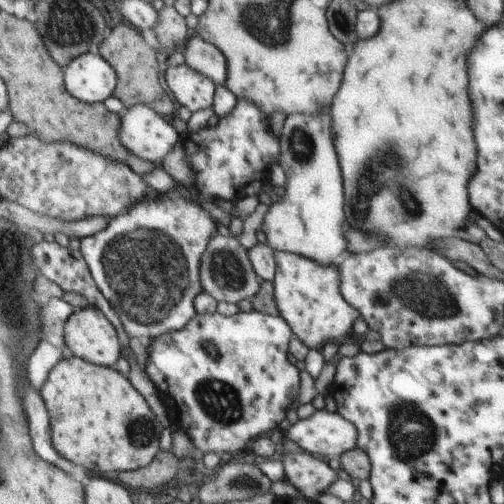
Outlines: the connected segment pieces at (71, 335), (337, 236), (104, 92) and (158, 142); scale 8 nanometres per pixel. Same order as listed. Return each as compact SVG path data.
M89 305L74 311L64 326L64 340L68 354L78 356L92 364L115 368L116 361L121 357L121 344L118 342L114 325L98 310Z
M294 112L287 116L280 136L280 164L286 175L284 194L278 202L270 206L262 220L261 230L267 238L267 244L276 252L287 252L306 256L308 260L320 266L338 265L346 256L346 218L344 218L344 190L342 190L342 174L338 166L338 154L332 136L332 122L328 114L302 114Z
M98 51L81 54L62 69L68 94L83 103L103 102L117 87L117 72Z
M144 104L124 109L119 117L116 132L120 144L138 158L156 162L161 167L162 160L170 154L179 139L172 124Z

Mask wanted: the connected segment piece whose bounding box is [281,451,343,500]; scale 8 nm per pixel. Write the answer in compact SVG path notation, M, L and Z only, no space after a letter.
M306 451L286 452L281 460L290 484L308 500L316 500L320 490L343 477L343 474L338 474L342 472L336 474L323 459L310 456Z

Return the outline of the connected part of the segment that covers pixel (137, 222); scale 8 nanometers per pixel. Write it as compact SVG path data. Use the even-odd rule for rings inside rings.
M180 182L158 200L142 200L128 212L122 212L108 220L106 228L81 239L80 251L86 261L98 290L109 300L122 320L122 326L129 338L139 338L150 344L166 332L182 330L197 313L194 299L200 292L200 260L208 248L208 240L218 234L217 222L199 204L190 190Z

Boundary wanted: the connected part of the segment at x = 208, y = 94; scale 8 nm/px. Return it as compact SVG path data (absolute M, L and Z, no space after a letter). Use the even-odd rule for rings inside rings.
M186 63L167 68L163 79L176 102L186 106L190 112L213 106L215 84L208 76L192 70Z

